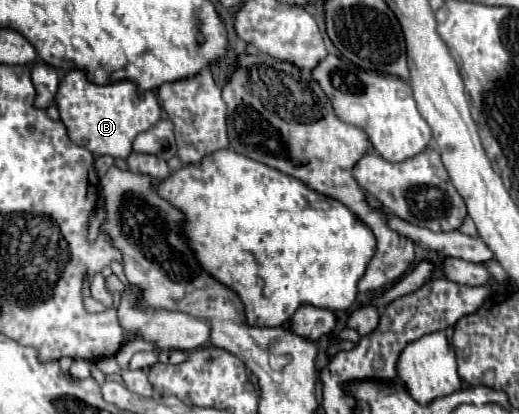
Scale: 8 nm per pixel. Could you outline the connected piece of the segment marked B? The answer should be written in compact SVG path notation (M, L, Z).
M69 71L61 79L55 103L61 115L61 123L67 127L69 139L77 145L87 147L93 155L111 155L125 159L133 151L135 137L151 129L161 119L161 107L151 91L139 99L133 83L121 81L113 85L95 85L83 77L83 71Z

